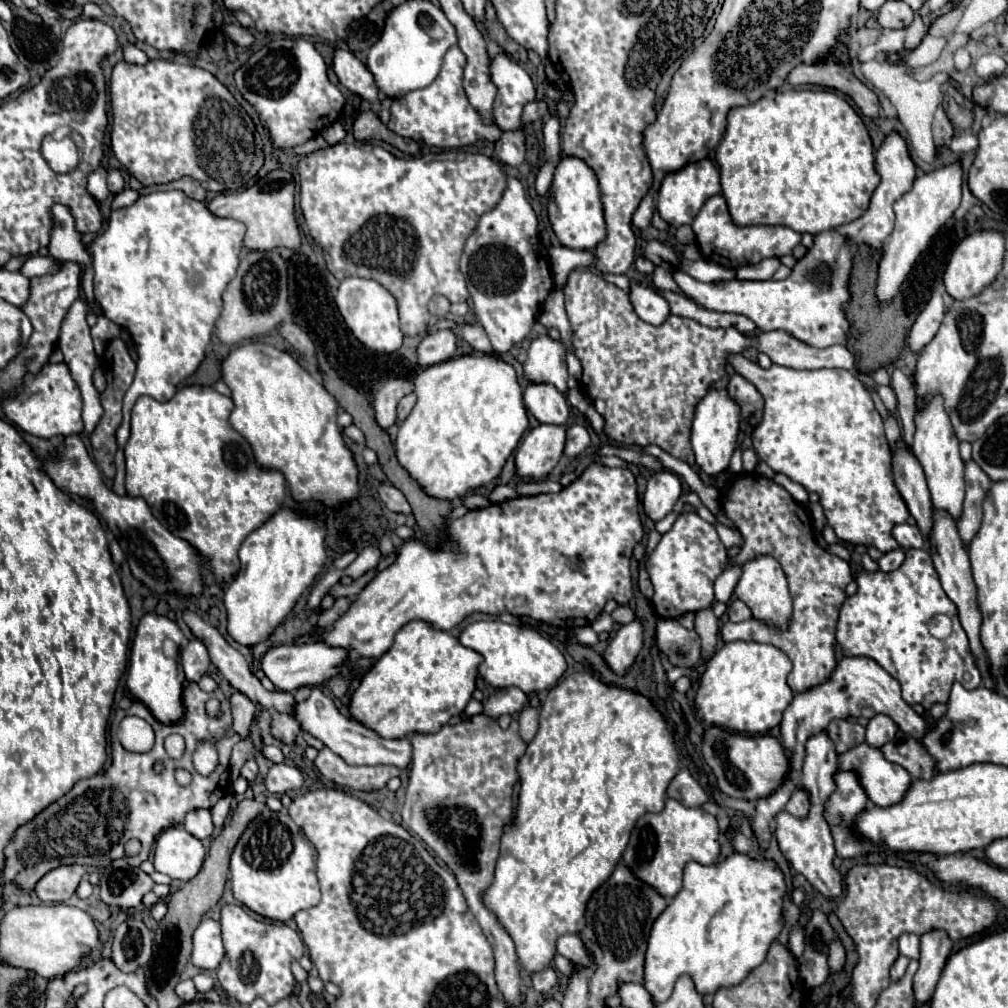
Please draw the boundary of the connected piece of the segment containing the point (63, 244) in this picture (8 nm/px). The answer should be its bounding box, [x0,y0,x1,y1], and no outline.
[49,204,95,304]

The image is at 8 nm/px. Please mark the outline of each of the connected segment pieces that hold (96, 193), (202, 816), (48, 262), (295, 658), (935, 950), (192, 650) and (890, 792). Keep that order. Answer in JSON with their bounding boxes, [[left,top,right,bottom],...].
[[87,166,109,202],[183,810,213,840],[21,254,59,278],[261,640,349,692],[915,930,953,1004],[181,638,211,682],[839,742,911,806]]

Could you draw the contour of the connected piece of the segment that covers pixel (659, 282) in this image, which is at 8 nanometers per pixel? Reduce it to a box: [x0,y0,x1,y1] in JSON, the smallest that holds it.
[653,266,685,296]

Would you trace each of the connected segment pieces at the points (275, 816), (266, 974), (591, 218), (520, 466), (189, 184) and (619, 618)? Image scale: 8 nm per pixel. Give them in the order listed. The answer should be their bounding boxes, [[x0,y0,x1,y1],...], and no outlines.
[[231,810,319,922],[217,904,305,1006],[549,156,605,250],[515,424,567,480],[163,176,207,200],[611,606,635,624]]

